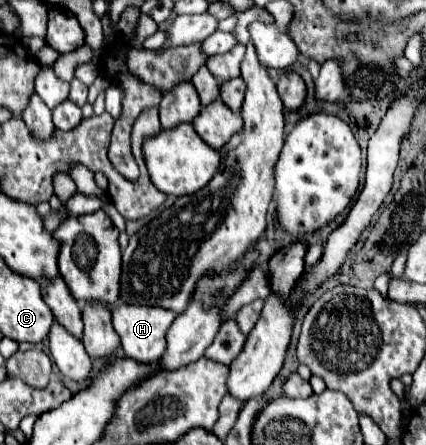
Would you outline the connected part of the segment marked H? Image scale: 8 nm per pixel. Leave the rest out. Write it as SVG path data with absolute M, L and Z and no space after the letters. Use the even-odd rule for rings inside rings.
M119 305L113 309L113 325L115 331L121 337L121 347L125 349L125 355L139 361L139 363L153 363L163 355L163 349L167 347L167 329L171 327L175 319L173 311L167 311L163 307L143 307L143 305Z

